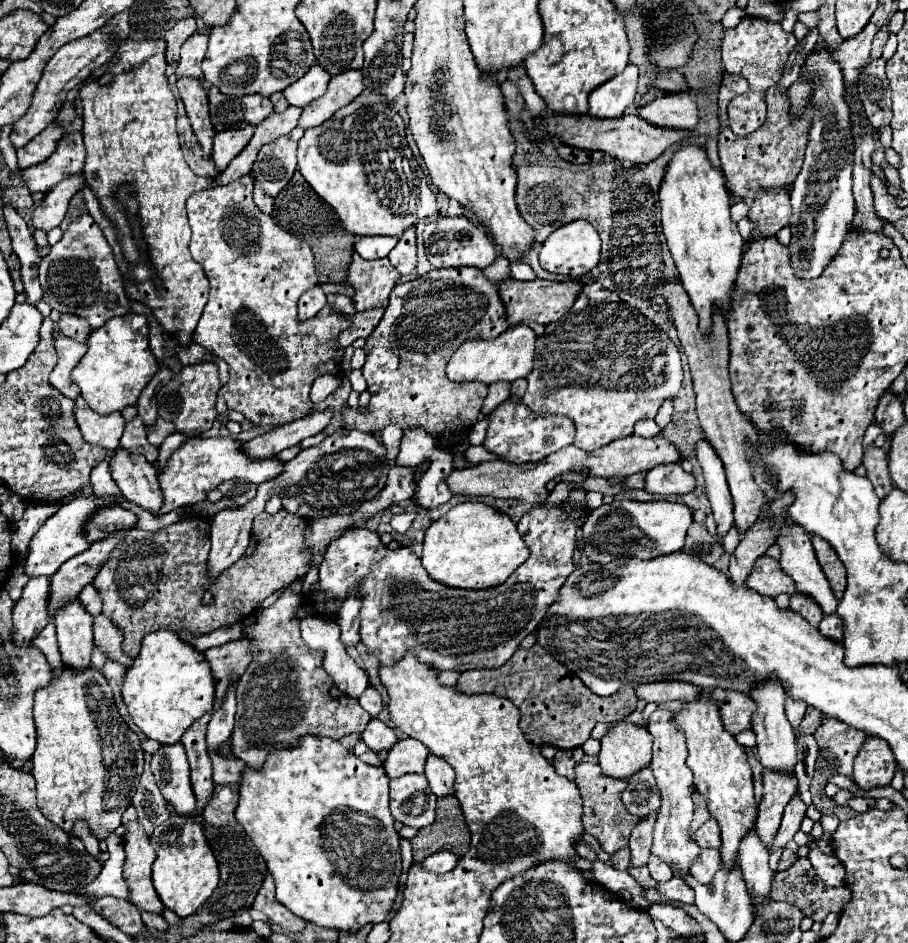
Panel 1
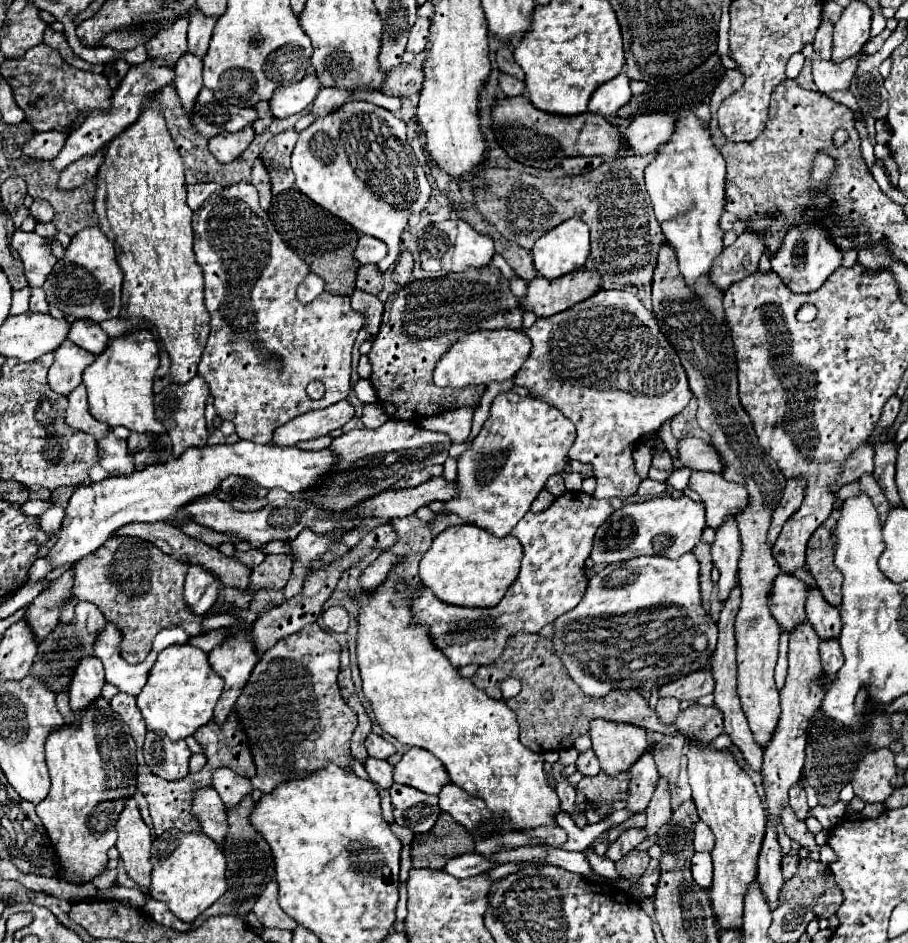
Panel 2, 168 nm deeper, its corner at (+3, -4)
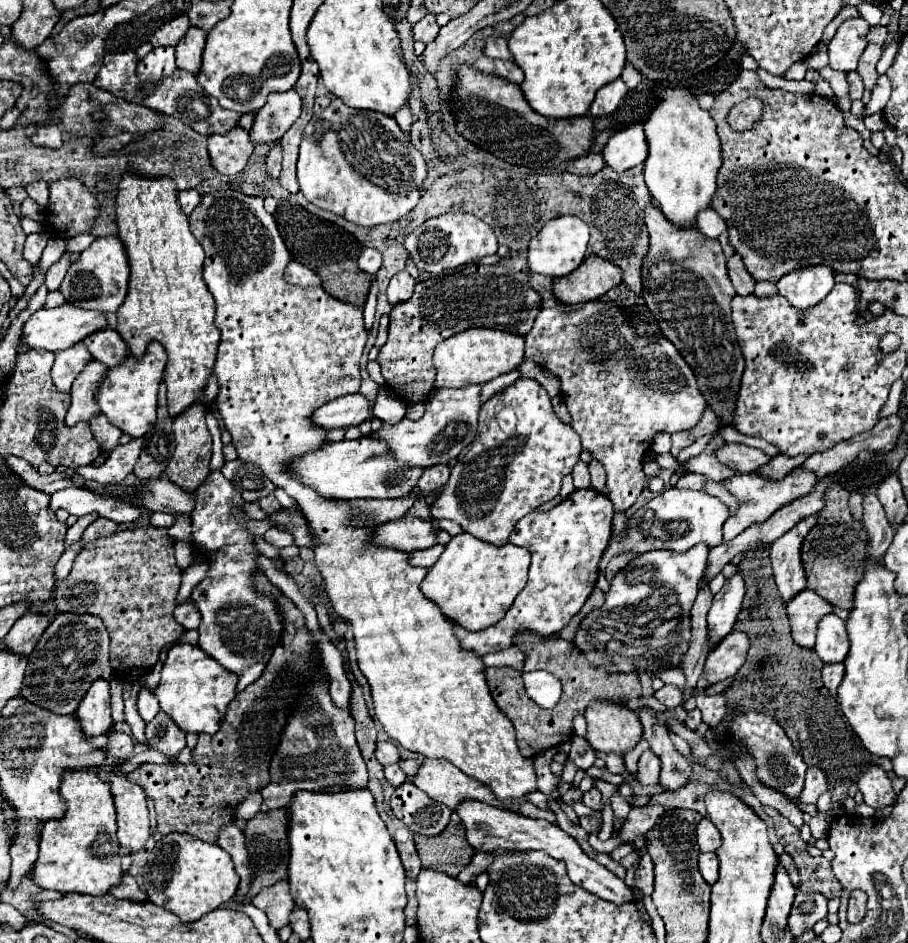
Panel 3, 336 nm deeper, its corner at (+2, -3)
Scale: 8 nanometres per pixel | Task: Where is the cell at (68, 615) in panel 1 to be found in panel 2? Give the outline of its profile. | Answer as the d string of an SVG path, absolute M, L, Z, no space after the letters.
M96 656L80 660L72 682L70 682L70 708L74 712L84 712L94 700L102 696L104 688L104 668Z

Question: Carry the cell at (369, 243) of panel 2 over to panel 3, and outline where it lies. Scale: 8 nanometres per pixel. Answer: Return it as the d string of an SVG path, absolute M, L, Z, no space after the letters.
M365 247L365 249L363 249L363 253L361 253L361 257L359 257L359 269L367 271L367 273L375 273L375 271L379 271L381 263L383 263L381 251L377 251L377 249L373 249L373 247Z

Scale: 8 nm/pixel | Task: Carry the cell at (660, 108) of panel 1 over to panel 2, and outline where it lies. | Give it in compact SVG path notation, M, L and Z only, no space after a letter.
M642 114L636 116L630 126L622 132L626 150L630 154L644 156L648 152L658 150L660 144L666 144L670 134L674 132L674 114Z

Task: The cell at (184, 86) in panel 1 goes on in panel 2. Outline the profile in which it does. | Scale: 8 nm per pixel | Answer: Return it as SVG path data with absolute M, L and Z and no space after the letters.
M186 52L174 64L174 72L176 72L174 88L176 88L178 96L180 96L182 106L190 112L200 88L204 86L202 84L202 58Z

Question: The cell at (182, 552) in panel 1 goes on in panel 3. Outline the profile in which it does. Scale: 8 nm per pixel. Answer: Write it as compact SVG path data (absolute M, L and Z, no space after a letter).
M121 525L117 535L97 539L85 547L69 573L69 577L55 589L55 607L65 613L91 613L103 619L110 633L110 663L117 674L129 674L134 669L133 680L139 679L151 671L157 663L161 649L177 641L185 629L175 621L173 609L177 605L177 591L181 585L181 569L175 563L173 539L167 535L167 529L159 527L129 527Z

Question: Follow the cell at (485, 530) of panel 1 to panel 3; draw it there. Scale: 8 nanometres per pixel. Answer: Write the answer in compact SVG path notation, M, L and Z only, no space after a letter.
M459 533L459 535L451 537L451 541L445 545L445 551L441 553L441 557L435 561L433 567L429 567L427 577L421 583L421 591L433 603L439 605L439 609L443 611L445 617L461 623L461 627L465 627L469 631L479 631L483 627L497 623L505 615L505 611L511 607L515 595L527 585L527 569L529 569L529 551L527 549L517 547L513 543L497 547L493 543L473 537L471 533Z

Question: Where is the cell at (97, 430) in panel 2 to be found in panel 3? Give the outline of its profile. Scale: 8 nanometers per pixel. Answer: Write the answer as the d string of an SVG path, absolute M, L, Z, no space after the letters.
M93 361L77 375L71 389L71 407L65 419L69 425L75 425L79 421L89 423L93 417L99 415L99 407L93 395L95 387L99 387L99 379L103 379L103 371L107 371L107 367L103 367L103 363L99 361Z

